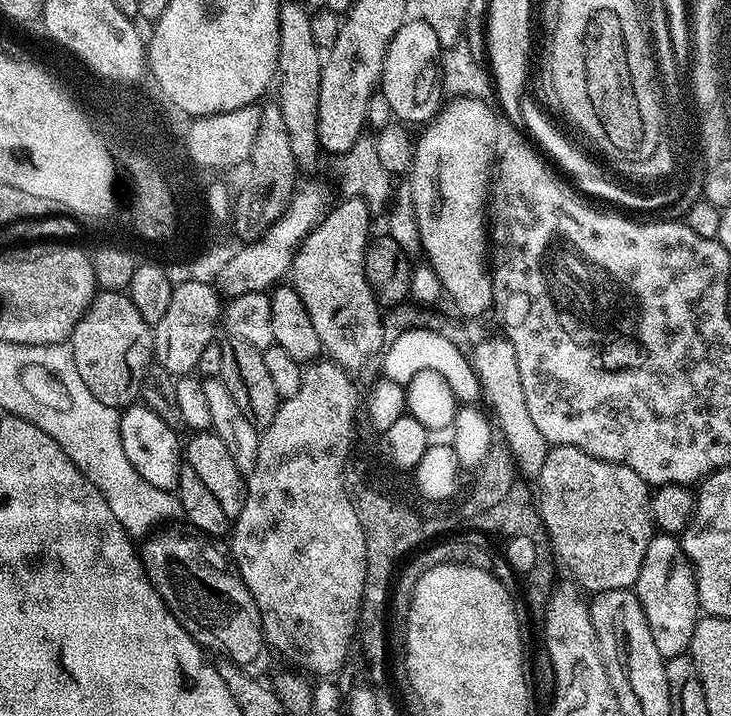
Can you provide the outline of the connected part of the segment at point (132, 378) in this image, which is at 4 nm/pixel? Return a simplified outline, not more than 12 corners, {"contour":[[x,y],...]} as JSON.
{"contour":[[100,290],[74,326],[74,366],[98,402],[140,400],[153,325]]}

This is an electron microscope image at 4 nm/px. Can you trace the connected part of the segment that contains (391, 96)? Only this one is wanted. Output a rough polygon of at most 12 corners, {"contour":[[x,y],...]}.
{"contour":[[409,18],[382,62],[378,92],[397,121],[442,107],[434,30]]}

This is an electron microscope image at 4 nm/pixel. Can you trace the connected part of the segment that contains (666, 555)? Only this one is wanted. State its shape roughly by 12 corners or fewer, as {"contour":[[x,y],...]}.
{"contour":[[653,535],[634,591],[658,654],[691,649],[702,609],[675,535]]}

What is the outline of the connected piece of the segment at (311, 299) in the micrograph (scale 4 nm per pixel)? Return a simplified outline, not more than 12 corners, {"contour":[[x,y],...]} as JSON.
{"contour":[[329,207],[290,283],[327,359],[362,367],[385,347],[364,273],[374,214]]}

